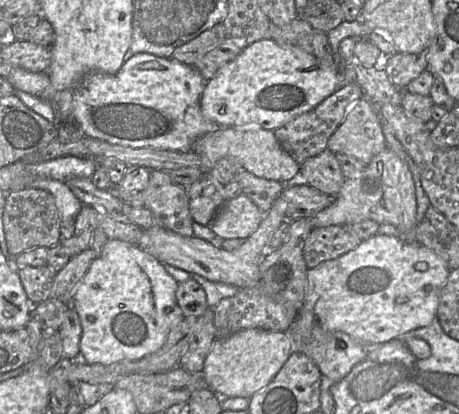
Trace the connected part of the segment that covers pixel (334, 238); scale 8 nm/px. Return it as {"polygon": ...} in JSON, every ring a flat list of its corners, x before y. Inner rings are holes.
{"polygon":[[350,225,314,227,305,242,303,258,309,269,314,268,355,249,360,242]]}

